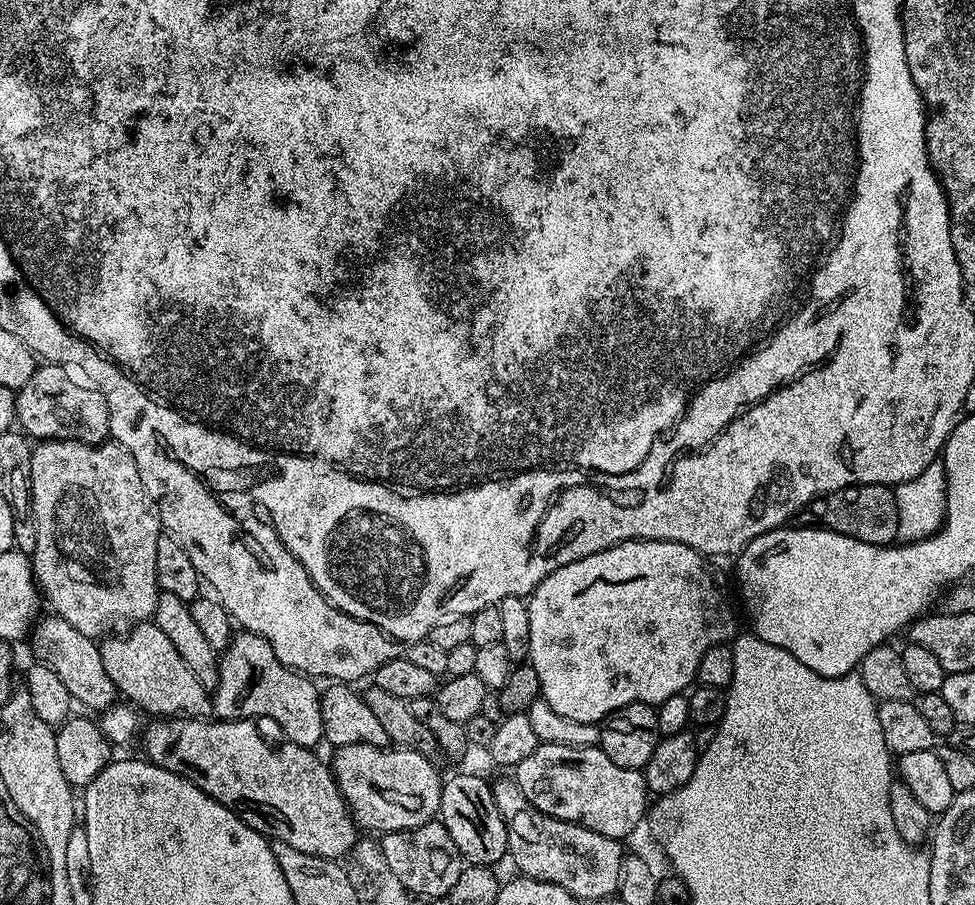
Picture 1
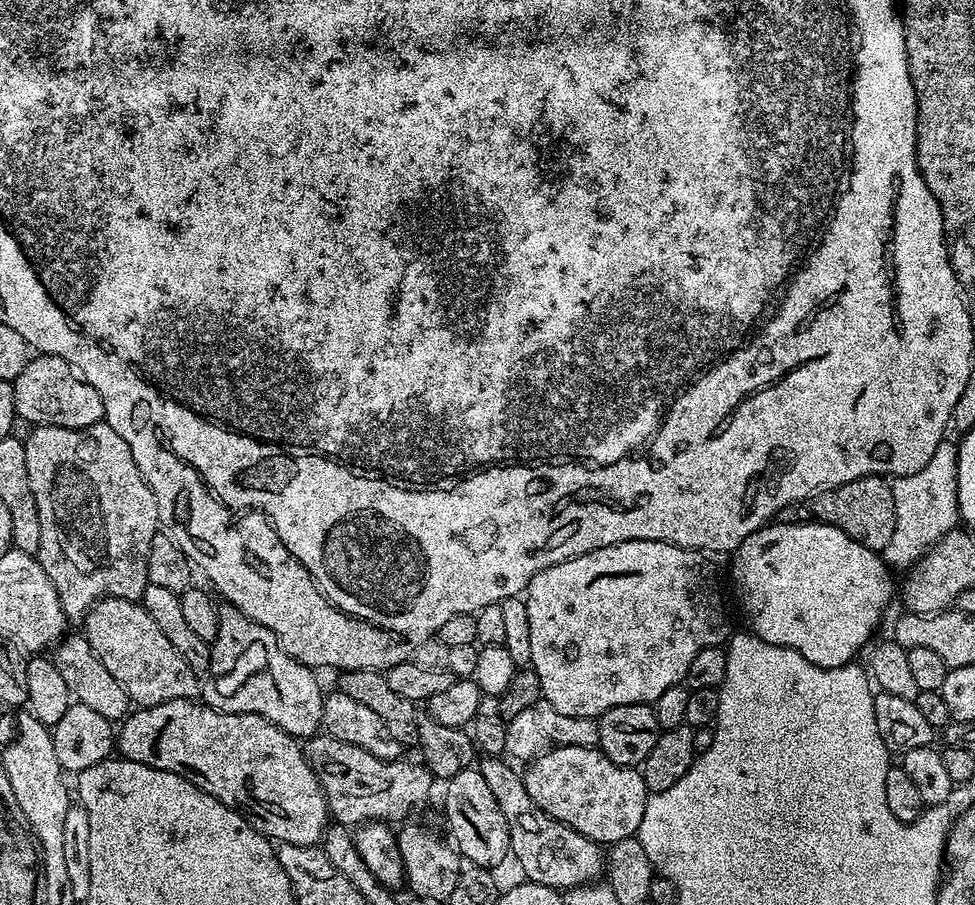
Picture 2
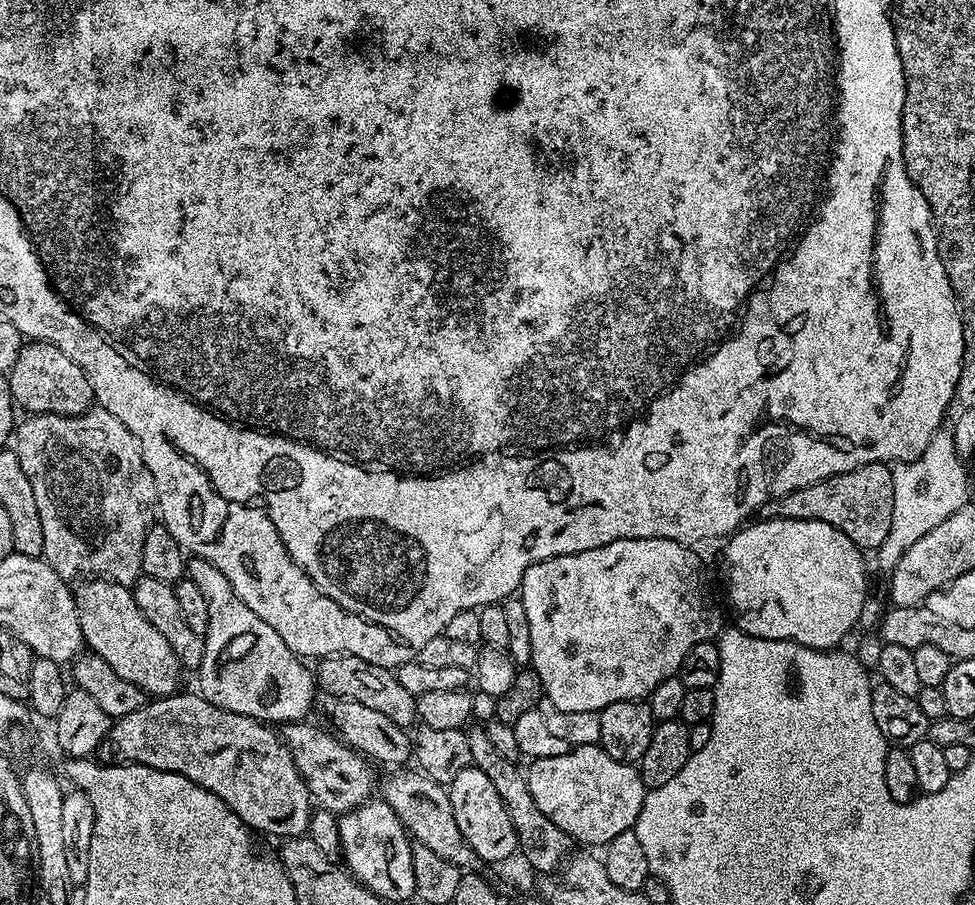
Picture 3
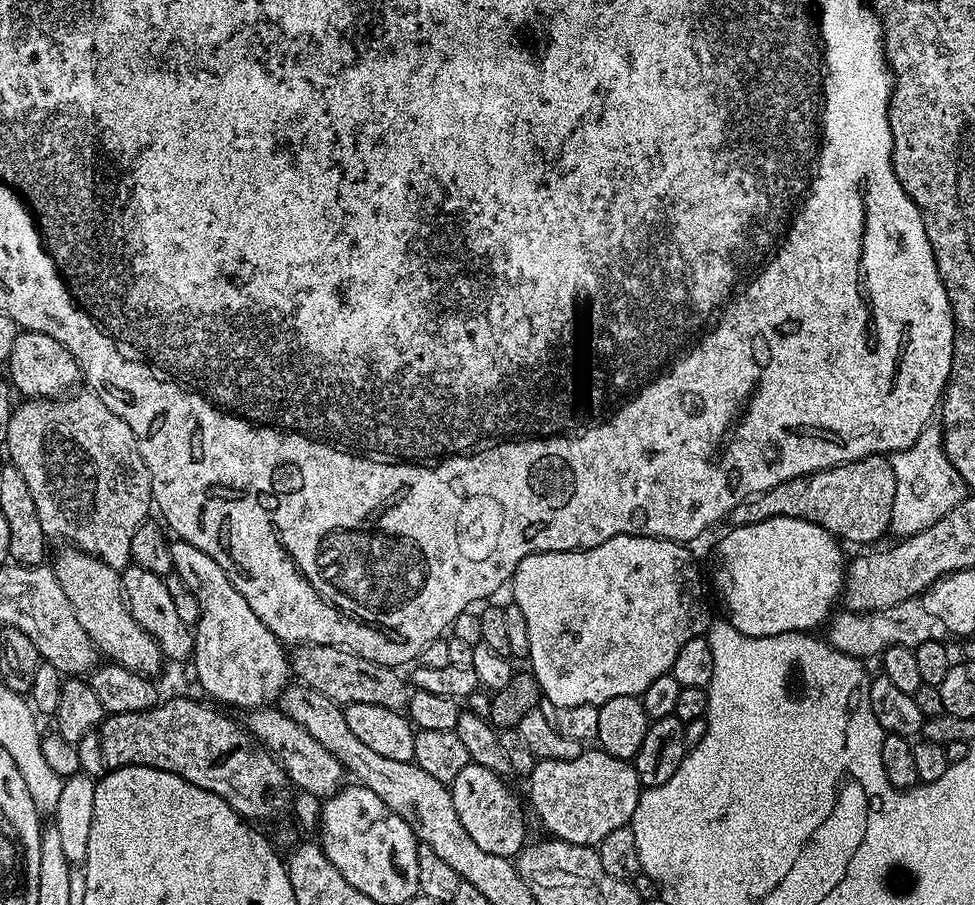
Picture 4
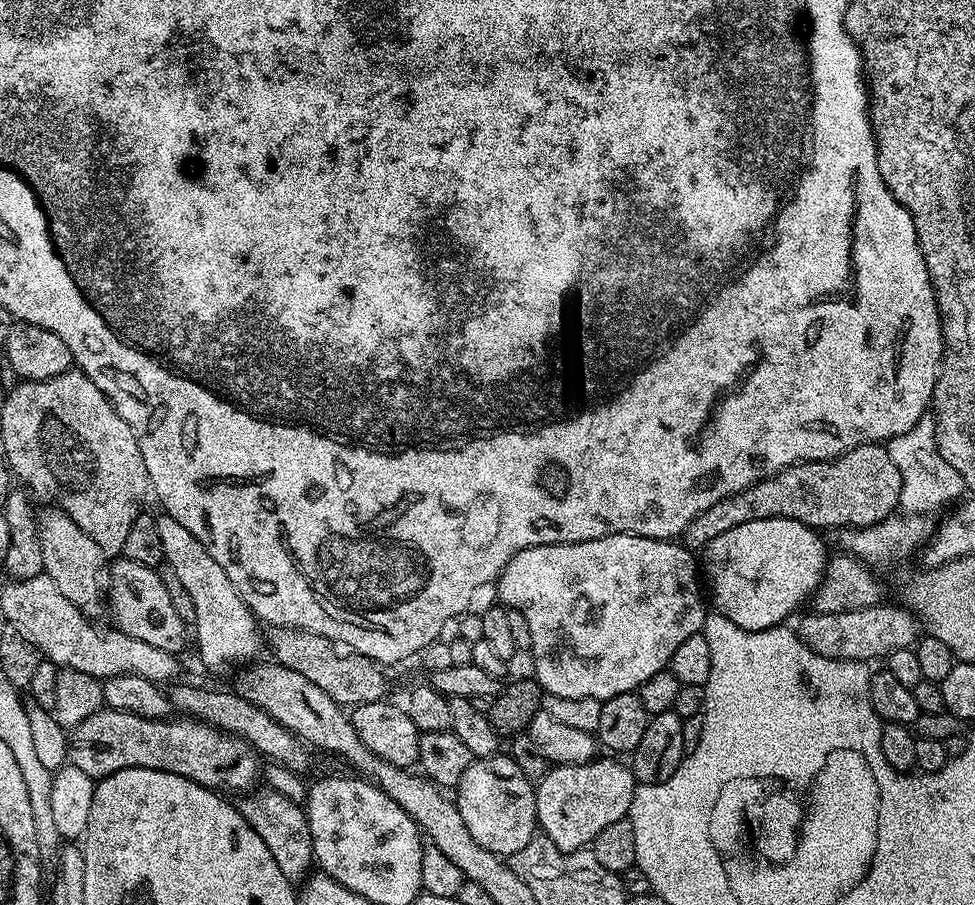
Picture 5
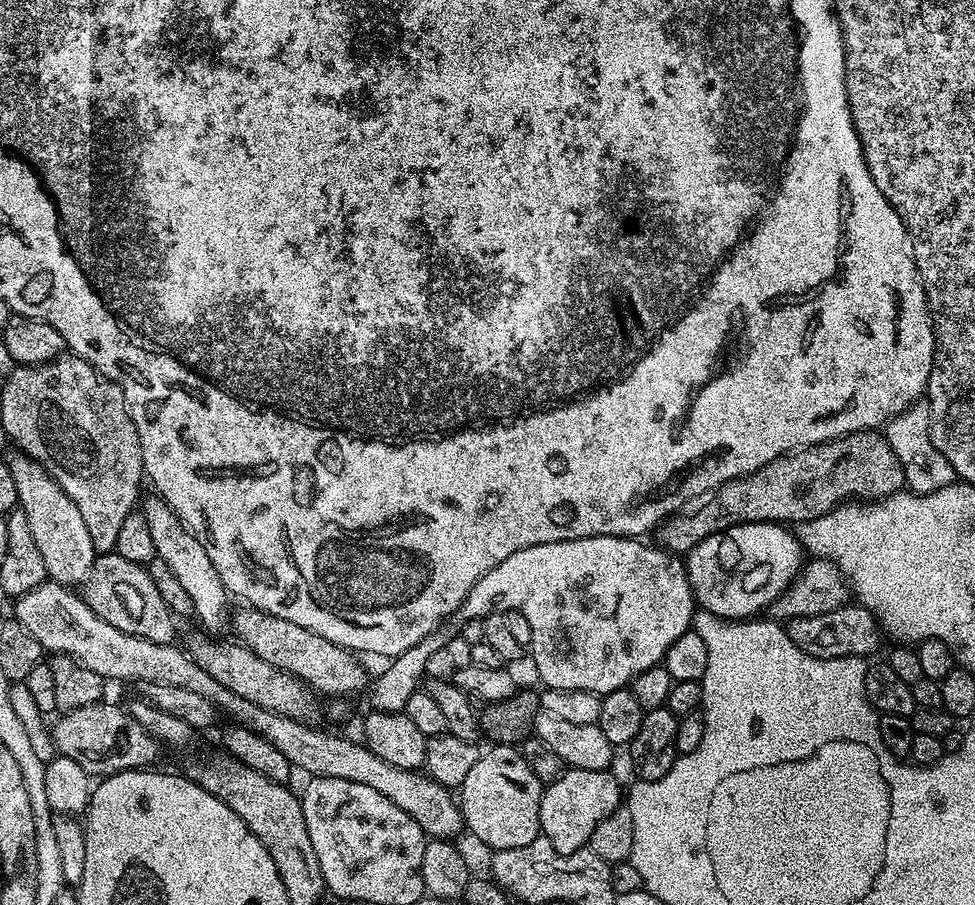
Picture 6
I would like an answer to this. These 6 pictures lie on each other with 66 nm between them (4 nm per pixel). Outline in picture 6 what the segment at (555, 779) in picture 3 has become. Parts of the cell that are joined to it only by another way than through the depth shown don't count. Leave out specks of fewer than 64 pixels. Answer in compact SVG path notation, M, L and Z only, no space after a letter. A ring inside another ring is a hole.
M568 768L545 787L540 799L540 830L558 854L574 854L585 847L598 822L621 807L622 788L620 792L620 784L612 775L611 771Z

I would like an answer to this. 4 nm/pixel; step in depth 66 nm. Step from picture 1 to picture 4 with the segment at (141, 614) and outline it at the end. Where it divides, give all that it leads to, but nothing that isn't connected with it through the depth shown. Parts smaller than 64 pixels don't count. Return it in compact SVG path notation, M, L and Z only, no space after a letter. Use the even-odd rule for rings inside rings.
M91 390L83 391L65 395L63 398L28 398L20 402L24 404L17 403L12 409L6 441L8 456L12 459L9 461L11 467L22 470L22 478L26 478L26 486L30 486L30 495L33 496L34 506L38 510L38 522L42 522L42 530L45 536L53 541L64 540L60 542L74 548L81 548L86 554L106 562L106 566L123 570L132 564L130 542L134 542L134 530L138 530L138 526L142 526L142 522L149 519L151 512L148 511L153 511L154 508L150 470L142 458L140 443L136 441L134 430L130 430L130 426L126 426L126 422L122 418L118 418L118 414L114 414L114 410L110 410L110 406L106 406L106 402L102 402L102 398L98 398Z

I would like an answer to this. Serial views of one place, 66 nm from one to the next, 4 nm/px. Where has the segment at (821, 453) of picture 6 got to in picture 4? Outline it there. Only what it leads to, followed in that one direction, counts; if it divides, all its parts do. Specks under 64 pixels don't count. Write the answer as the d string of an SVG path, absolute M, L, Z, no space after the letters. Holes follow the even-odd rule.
M887 455L882 456L867 456L861 460L855 460L854 462L846 462L842 466L834 466L833 468L827 468L821 472L815 472L812 476L806 476L804 478L794 478L790 482L782 482L782 486L774 486L769 492L762 492L759 496L752 497L751 500L743 500L736 509L733 510L730 517L733 525L738 524L757 524L758 522L766 522L770 518L798 518L799 520L805 520L806 522L814 522L818 526L825 528L830 535L839 538L841 541L847 542L849 540L852 544L868 544L864 546L872 546L875 540L880 540L889 531L891 526L891 510L894 509L895 500L895 476L892 469L891 462Z

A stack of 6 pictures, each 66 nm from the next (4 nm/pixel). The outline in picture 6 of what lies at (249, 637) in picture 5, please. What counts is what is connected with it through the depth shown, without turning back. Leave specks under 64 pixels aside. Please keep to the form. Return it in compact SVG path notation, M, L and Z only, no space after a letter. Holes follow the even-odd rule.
M155 494L147 496L143 497L142 511L147 524L150 525L150 539L154 541L156 559L166 562L166 566L174 570L174 578L178 578L179 584L193 600L195 619L200 619L199 627L212 634L219 633L216 631L223 624L225 627L230 620L230 608L228 612L230 593L210 558L208 548L202 546L202 542L198 542L198 538L181 522L178 514L174 514L172 507L161 496Z

